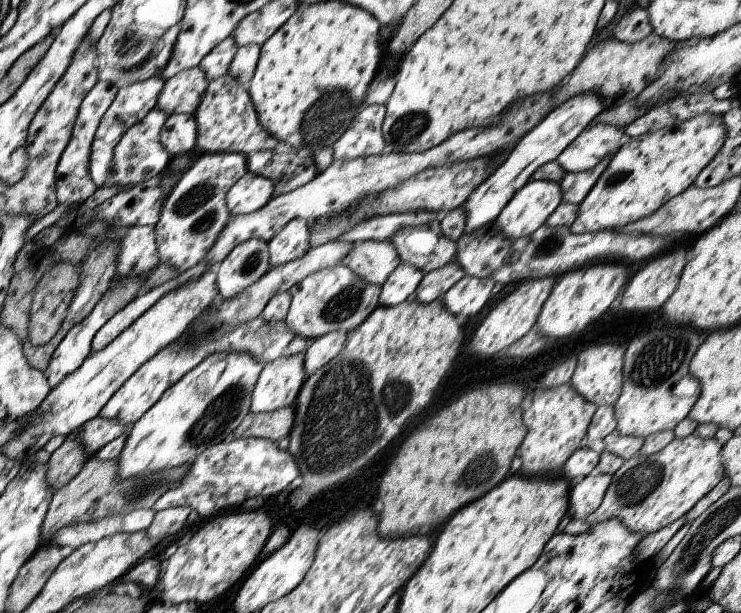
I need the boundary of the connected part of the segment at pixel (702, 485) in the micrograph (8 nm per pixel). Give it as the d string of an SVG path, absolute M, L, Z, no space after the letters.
M690 434L685 438L672 439L672 442L668 443L660 452L656 454L648 455L645 459L642 457L632 458L631 460L624 461L624 464L612 475L611 485L608 487L606 494L604 495L602 504L592 513L589 514L584 521L588 524L595 522L600 522L612 517L619 518L631 531L636 531L639 533L655 533L661 528L668 526L671 522L678 520L682 515L686 515L687 512L707 493L710 492L725 476L725 468L723 465L723 458L721 455L722 445L718 443L715 437L712 438L702 438L698 434Z

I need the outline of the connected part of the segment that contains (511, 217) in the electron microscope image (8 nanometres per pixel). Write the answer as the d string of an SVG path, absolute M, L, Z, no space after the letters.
M530 179L495 221L506 238L525 237L544 225L562 200L560 182Z

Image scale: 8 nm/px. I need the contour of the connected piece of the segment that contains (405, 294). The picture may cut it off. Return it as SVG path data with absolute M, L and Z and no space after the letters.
M401 262L381 286L379 304L393 307L404 302L410 295L414 294L424 275L425 272L413 264Z

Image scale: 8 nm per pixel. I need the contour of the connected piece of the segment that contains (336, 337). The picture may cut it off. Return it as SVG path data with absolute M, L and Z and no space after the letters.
M332 331L314 339L305 352L305 369L308 376L320 370L344 348L347 333Z

